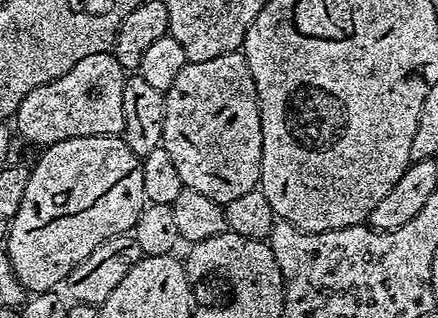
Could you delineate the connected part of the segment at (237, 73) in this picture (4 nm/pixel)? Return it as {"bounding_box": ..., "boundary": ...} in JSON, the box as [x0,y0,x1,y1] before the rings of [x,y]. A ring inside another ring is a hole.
{"bounding_box":[162,51,262,204],"boundary":[[[243,51],[222,54],[218,58],[206,58],[206,62],[189,62],[182,70],[178,70],[178,78],[170,85],[170,90],[164,93],[164,125],[162,126],[162,147],[170,154],[174,167],[178,169],[178,178],[182,178],[185,188],[198,190],[198,194],[206,194],[206,198],[214,198],[219,204],[234,202],[234,198],[242,194],[257,191],[260,182],[260,167],[262,166],[262,122],[260,107],[256,101],[254,78],[250,74],[250,66],[246,62]]]}

